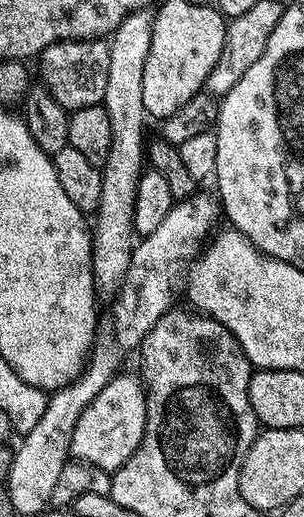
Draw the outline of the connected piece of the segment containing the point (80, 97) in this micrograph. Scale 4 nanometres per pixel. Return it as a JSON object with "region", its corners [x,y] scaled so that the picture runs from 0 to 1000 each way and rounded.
{"region":[[[286,74],[280,77],[247,77],[237,81],[188,81],[171,85],[158,95],[141,97],[132,106],[138,118],[138,151],[132,151],[135,164],[158,170],[158,178],[171,178],[171,186],[184,186],[184,193],[197,193],[197,201],[220,217],[240,217],[263,209],[289,209],[293,205],[332,205],[342,193],[342,170],[355,170],[355,116],[362,114],[362,85],[359,79],[336,74]]]}

